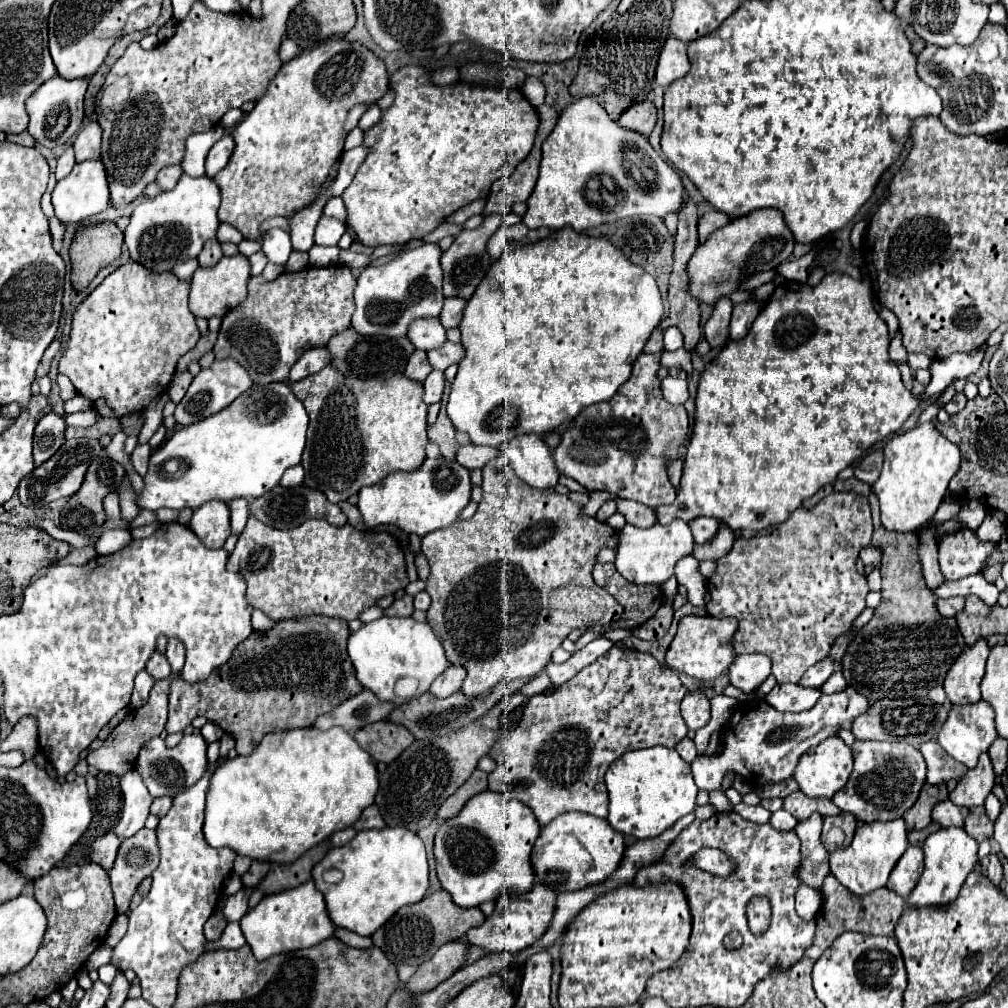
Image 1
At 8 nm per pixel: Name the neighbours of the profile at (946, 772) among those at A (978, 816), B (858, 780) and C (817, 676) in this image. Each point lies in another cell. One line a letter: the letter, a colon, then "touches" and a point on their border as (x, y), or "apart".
A: apart
B: touches (925, 763)
C: apart

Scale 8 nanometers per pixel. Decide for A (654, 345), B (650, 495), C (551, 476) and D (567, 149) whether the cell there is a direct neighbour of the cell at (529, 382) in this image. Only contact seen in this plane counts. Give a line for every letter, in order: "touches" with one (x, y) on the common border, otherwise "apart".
A: touches (647, 338)
B: touches (613, 394)
C: touches (520, 435)
D: touches (570, 228)

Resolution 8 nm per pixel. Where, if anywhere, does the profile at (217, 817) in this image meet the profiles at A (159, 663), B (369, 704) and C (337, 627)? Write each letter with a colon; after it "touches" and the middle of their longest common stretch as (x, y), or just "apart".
A: apart
B: touches (332, 727)
C: touches (271, 732)

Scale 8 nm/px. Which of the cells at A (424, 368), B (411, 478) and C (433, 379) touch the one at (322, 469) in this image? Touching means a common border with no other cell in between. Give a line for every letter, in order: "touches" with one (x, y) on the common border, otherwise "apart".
A: touches (411, 378)
B: touches (390, 473)
C: touches (422, 395)

